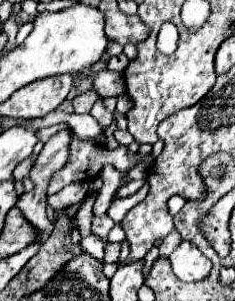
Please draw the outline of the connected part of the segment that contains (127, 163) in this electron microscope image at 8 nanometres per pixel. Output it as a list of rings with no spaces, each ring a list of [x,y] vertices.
[[[75,133],[69,143],[69,159],[63,169],[59,169],[47,187],[47,195],[61,191],[65,185],[75,181],[91,181],[97,177],[101,167],[111,164],[120,171],[128,171],[135,166],[137,154],[128,156],[128,147],[120,145],[114,150],[107,149],[91,139],[79,139]]]

